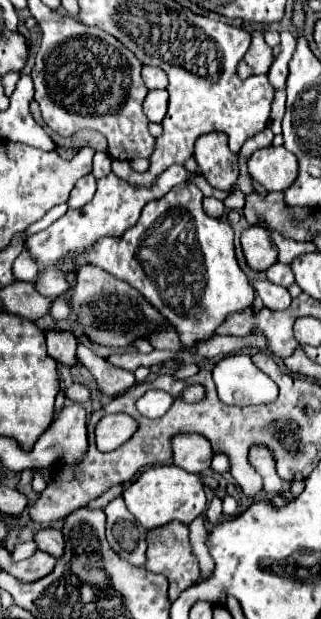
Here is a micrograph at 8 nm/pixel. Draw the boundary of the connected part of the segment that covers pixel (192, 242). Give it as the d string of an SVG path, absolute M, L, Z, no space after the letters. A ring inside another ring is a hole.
M193 183L177 185L161 199L149 201L143 207L137 225L127 229L121 237L103 237L85 251L73 255L67 253L59 261L65 273L73 271L75 265L95 265L129 283L167 319L167 323L173 323L179 333L179 351L151 351L149 355L123 351L107 357L111 365L135 371L139 365L151 367L169 359L177 359L195 343L211 339L217 327L223 325L229 315L253 307L255 289L237 263L233 227L223 219L207 217L203 213L201 199L203 195ZM177 191L189 191L191 197L183 201Z

